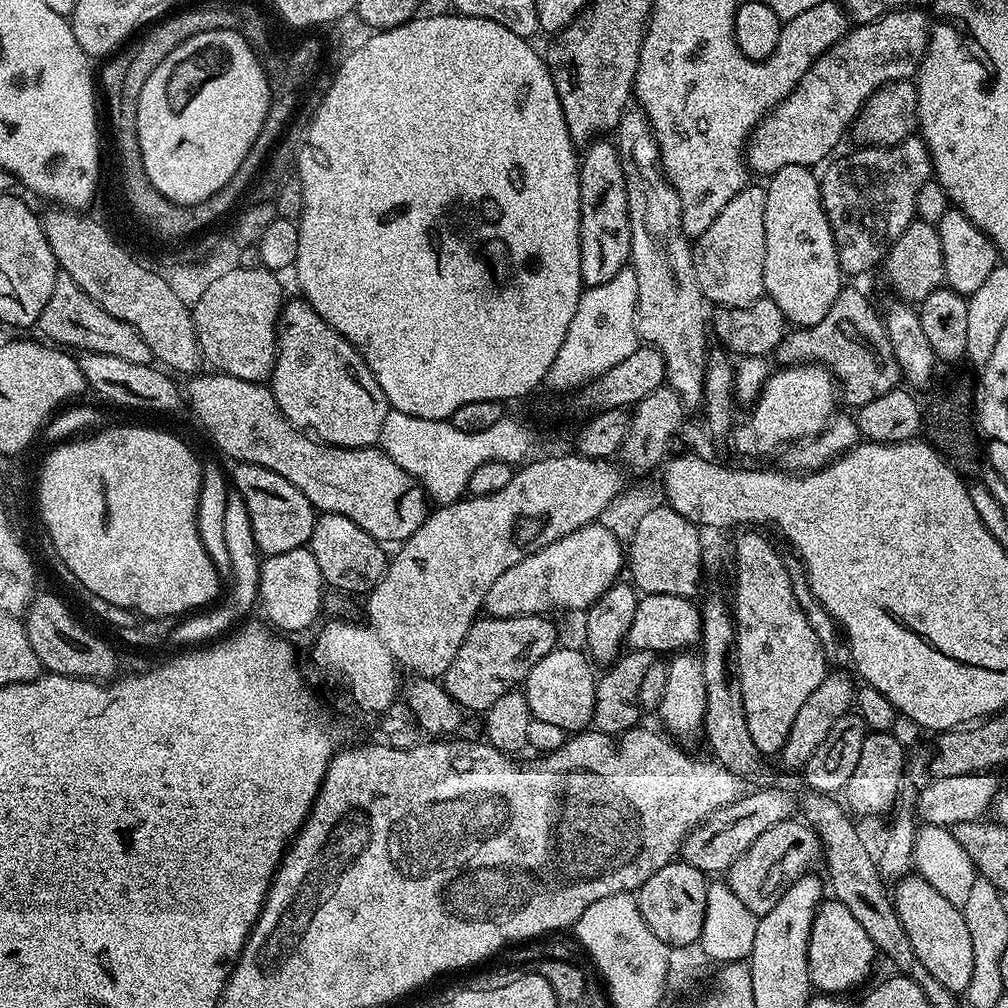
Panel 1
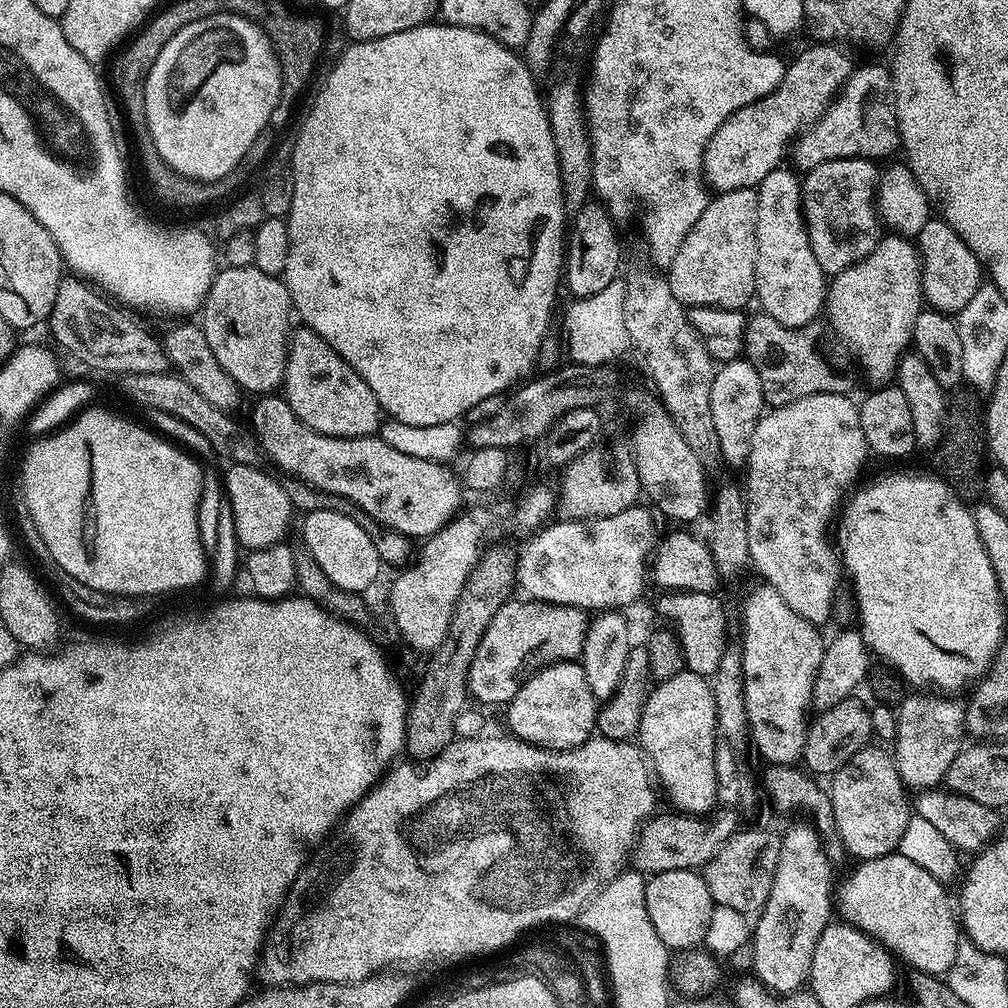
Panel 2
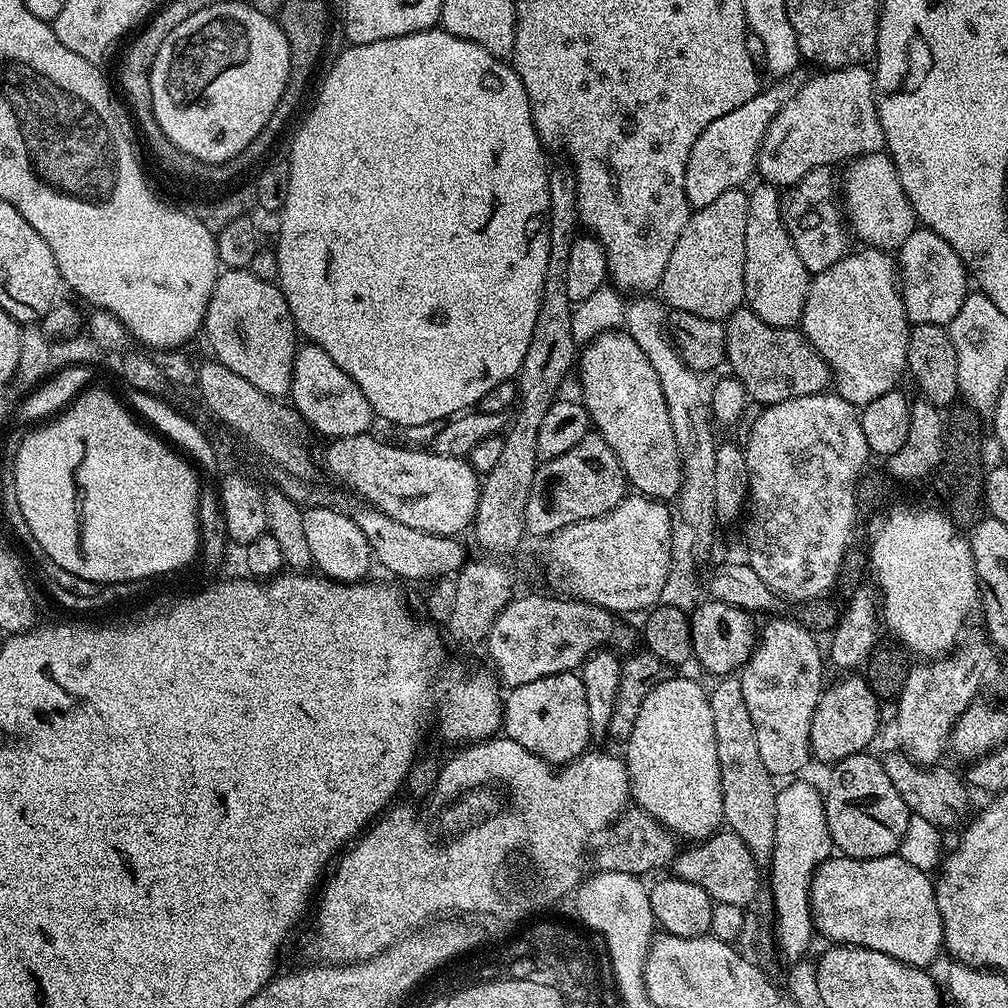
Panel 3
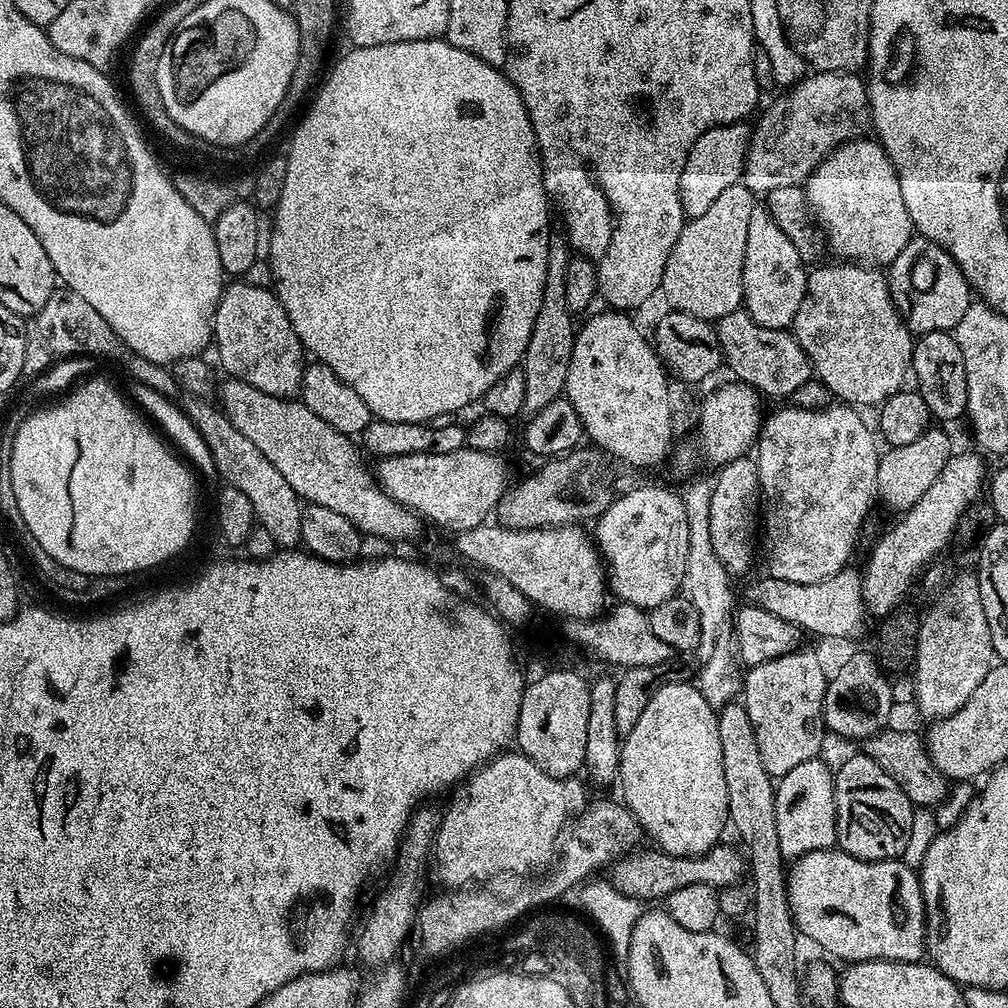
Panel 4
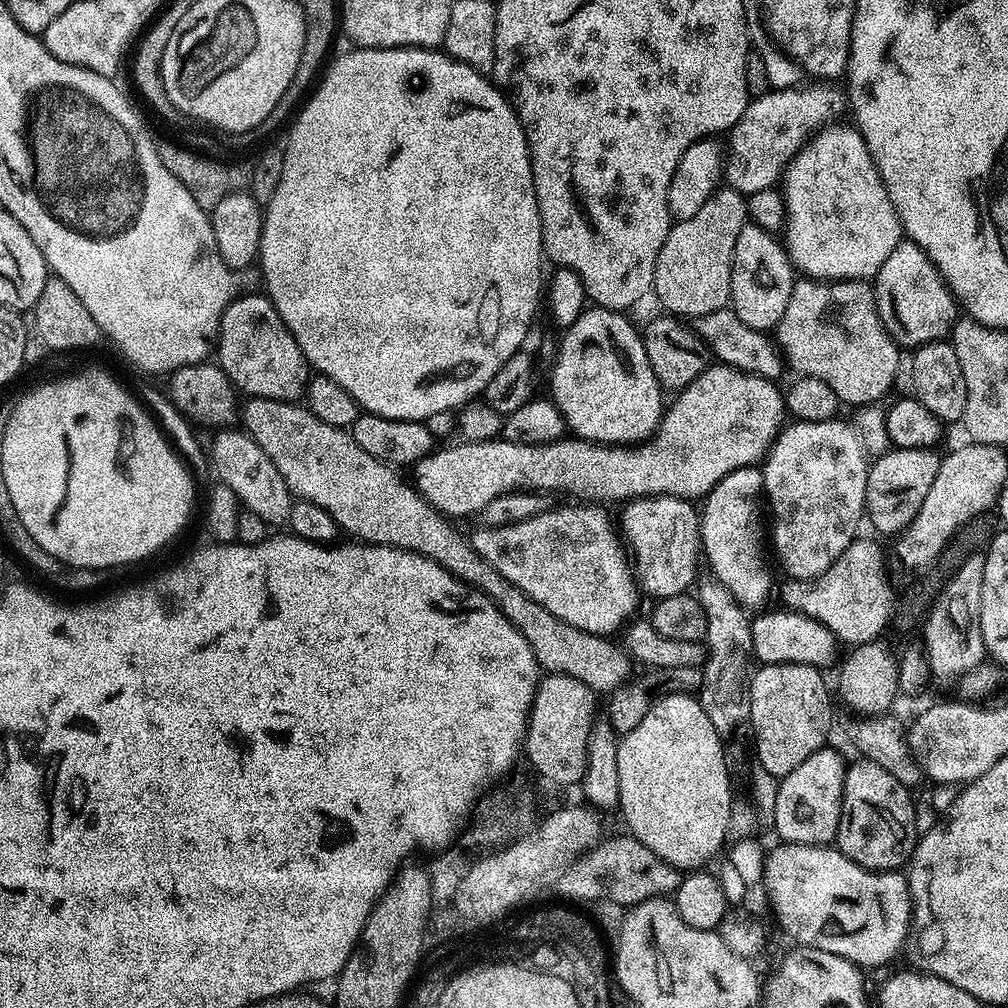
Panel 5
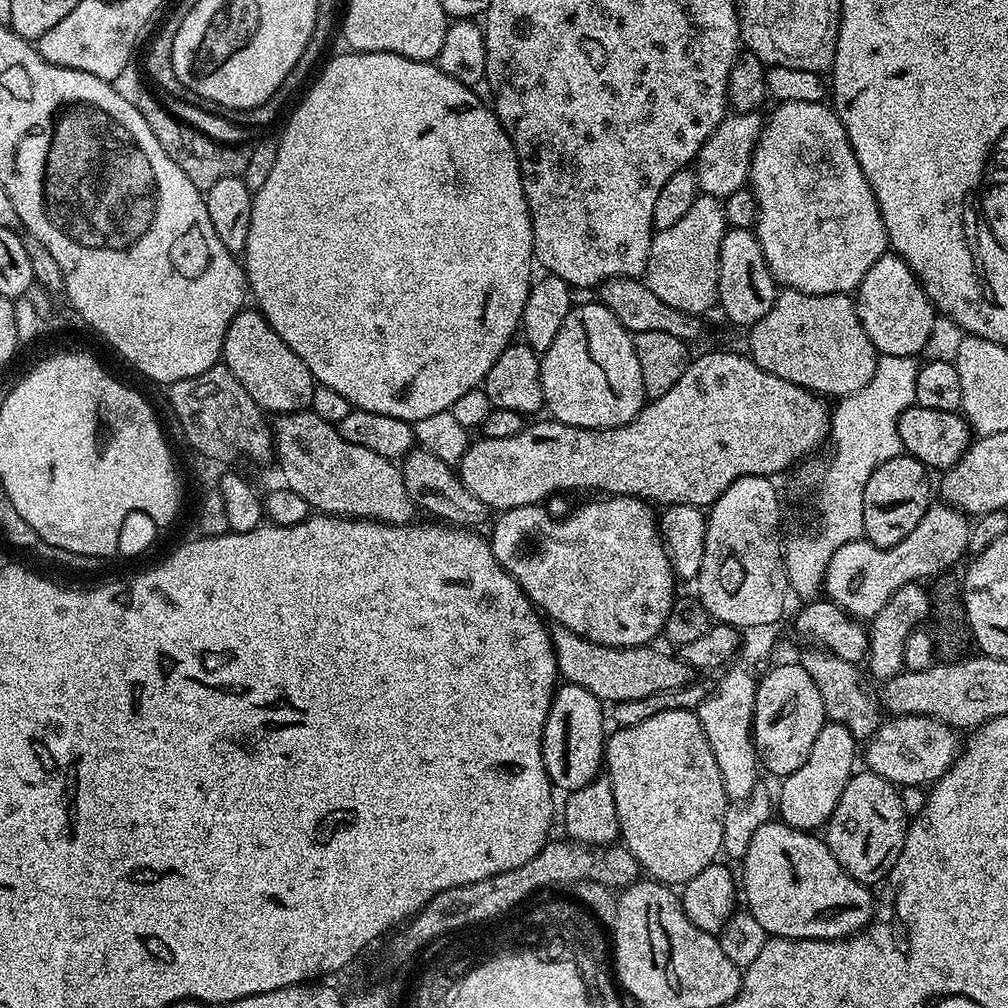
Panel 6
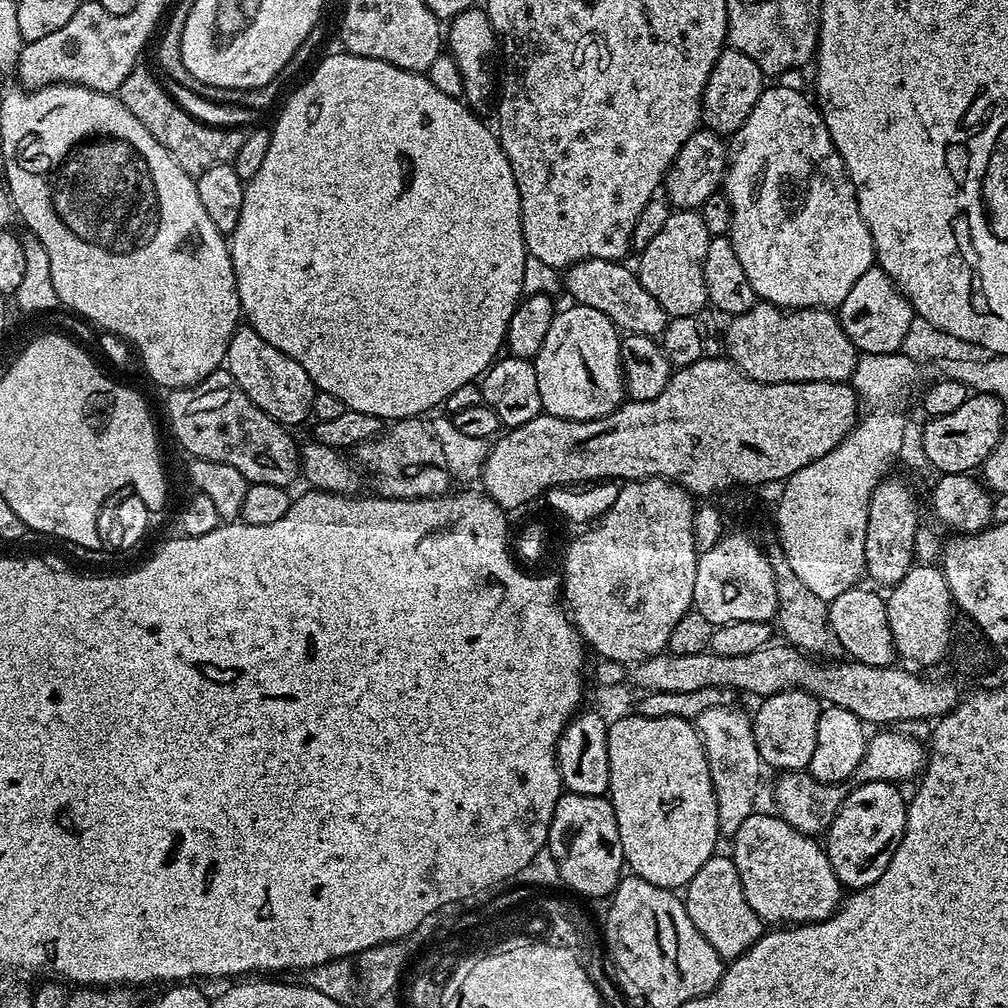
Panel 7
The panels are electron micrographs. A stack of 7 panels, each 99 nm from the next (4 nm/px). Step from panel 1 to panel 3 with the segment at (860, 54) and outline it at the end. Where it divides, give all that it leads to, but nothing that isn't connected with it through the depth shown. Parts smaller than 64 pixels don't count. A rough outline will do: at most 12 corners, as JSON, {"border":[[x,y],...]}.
{"border":[[777,79],[714,118],[690,150],[693,209],[747,185],[770,122],[796,92]]}

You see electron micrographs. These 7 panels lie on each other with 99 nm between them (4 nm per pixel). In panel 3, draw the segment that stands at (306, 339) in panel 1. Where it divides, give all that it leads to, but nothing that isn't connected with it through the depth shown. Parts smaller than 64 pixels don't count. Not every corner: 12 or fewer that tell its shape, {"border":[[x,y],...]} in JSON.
{"border":[[322,346],[296,349],[290,404],[324,438],[365,435],[366,394]]}

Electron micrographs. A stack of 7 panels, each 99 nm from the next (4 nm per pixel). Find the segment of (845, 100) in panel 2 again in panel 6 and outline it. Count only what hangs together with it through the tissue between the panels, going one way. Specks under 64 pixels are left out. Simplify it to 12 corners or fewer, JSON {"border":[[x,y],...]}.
{"border":[[738,112],[702,142],[698,188],[725,201],[749,183],[761,113]]}

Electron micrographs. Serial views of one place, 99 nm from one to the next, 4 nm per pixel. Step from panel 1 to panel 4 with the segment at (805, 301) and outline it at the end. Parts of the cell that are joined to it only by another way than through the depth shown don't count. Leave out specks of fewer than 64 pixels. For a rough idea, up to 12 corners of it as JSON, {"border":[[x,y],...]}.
{"border":[[767,207],[750,214],[743,307],[791,329],[806,265]]}

